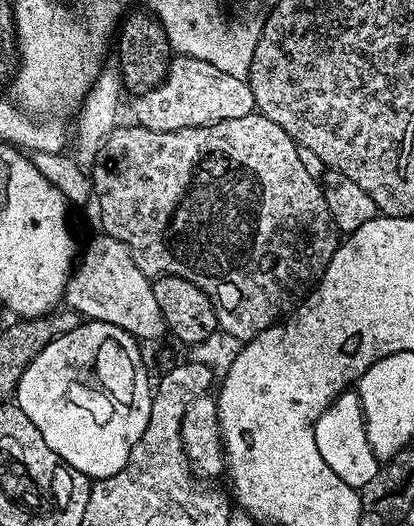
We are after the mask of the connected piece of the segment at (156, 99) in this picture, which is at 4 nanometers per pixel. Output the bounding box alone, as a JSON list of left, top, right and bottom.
[131,56,256,132]

